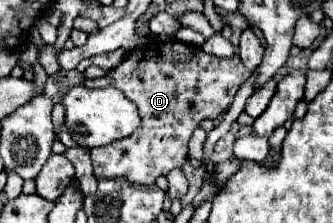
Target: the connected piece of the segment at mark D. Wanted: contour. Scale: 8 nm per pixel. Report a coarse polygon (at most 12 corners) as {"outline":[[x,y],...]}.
{"outline":[[185,46],[129,52],[105,78],[143,126],[91,150],[95,178],[155,184],[251,72]]}

